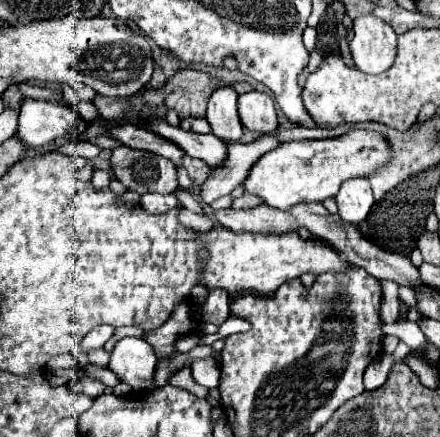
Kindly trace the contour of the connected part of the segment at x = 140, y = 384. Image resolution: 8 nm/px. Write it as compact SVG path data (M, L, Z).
M121 338L115 346L115 350L111 352L111 362L109 362L109 370L125 384L129 384L133 390L155 390L155 364L157 364L157 356L151 348L149 342L141 340L141 338Z

